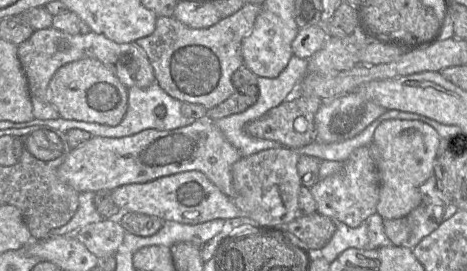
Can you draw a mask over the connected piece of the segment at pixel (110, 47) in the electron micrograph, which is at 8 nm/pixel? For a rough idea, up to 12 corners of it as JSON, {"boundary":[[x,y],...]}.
{"boundary":[[52,26],[17,46],[36,119],[59,118],[49,82],[62,66],[100,61],[127,87],[155,83],[136,43]]}

